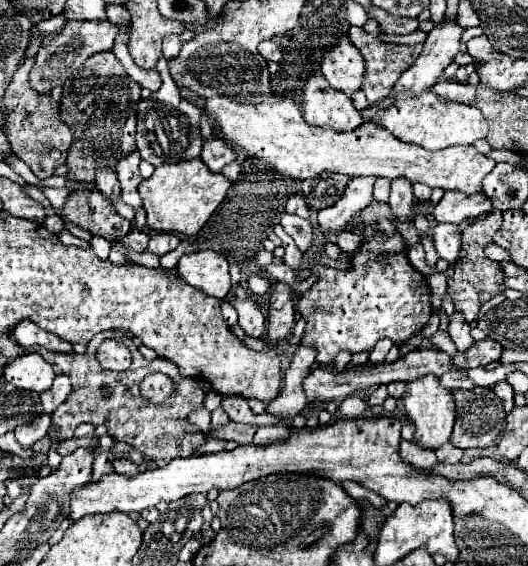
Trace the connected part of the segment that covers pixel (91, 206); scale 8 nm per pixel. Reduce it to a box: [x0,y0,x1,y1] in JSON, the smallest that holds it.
[64,190,132,240]

